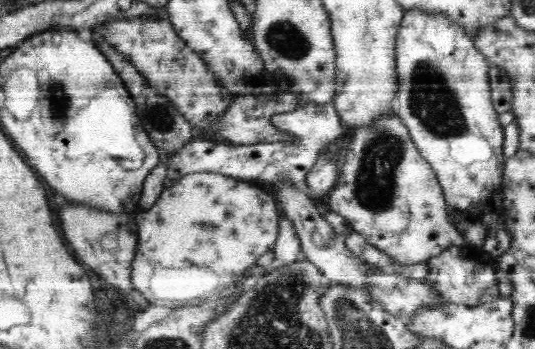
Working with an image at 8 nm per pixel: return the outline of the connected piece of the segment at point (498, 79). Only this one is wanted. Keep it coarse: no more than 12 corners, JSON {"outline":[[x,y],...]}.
{"outline":[[490,63],[494,108],[512,112],[516,85],[512,73]]}

